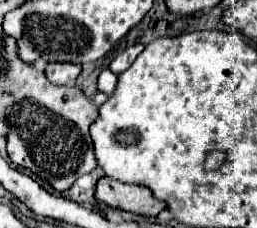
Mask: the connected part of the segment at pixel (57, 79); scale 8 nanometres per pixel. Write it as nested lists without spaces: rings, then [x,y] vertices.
[[[52,62],[52,64],[46,64],[46,76],[50,82],[54,84],[72,84],[82,72],[82,66],[80,64],[62,64],[62,62]]]

